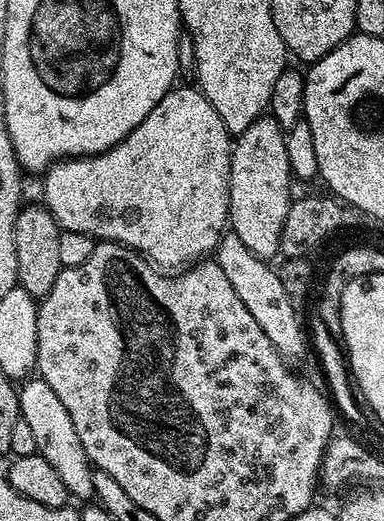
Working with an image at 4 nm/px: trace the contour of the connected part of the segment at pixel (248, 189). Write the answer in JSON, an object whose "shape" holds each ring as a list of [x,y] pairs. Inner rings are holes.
{"shape":[[[261,115],[246,131],[238,134],[232,147],[228,225],[254,255],[265,259],[280,253],[280,237],[284,233],[288,207],[294,200],[294,178],[286,156],[285,132],[271,115]]]}

